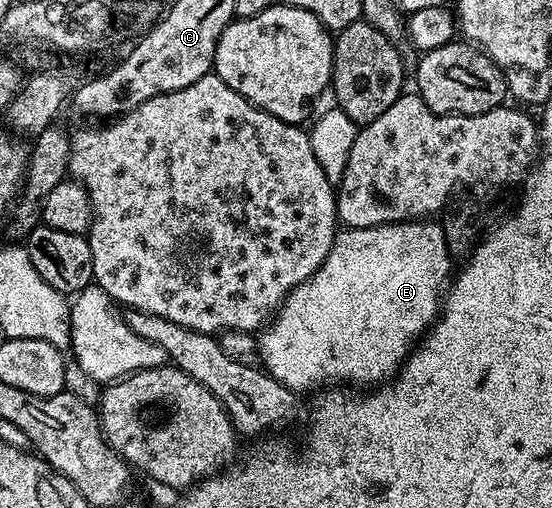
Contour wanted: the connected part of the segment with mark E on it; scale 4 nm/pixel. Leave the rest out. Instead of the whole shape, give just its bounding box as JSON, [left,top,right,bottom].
[258,220,452,392]

